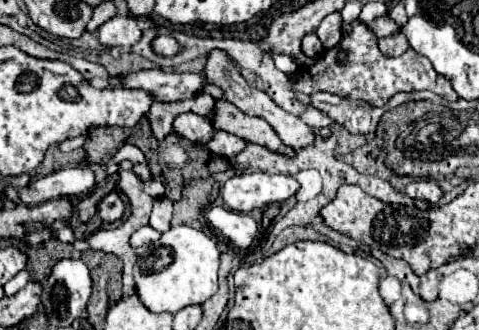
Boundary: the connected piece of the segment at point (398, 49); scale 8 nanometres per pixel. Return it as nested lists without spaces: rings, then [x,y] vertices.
[[[399,31],[399,33],[391,35],[391,37],[379,39],[379,49],[387,57],[399,57],[409,49],[409,41],[405,41],[405,35]]]

